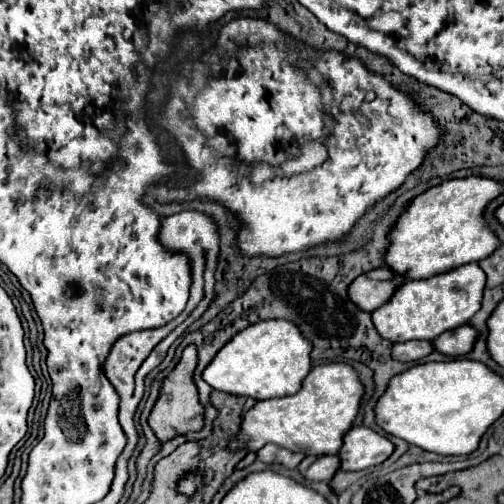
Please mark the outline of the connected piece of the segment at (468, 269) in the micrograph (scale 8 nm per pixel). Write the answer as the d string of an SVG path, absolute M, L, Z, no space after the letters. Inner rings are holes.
M476 262L426 280L408 280L396 288L394 296L384 306L372 312L372 322L378 334L390 342L434 340L442 332L466 324L480 310L484 282L484 270L480 270Z

